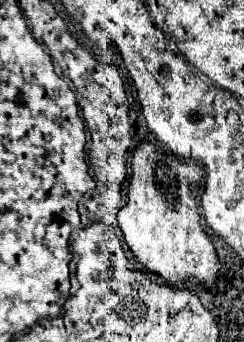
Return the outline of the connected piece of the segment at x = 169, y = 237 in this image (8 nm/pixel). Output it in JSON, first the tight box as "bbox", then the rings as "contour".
{"bbox":[118,141,220,287],"contour":[[[140,141],[132,151],[128,201],[118,213],[118,225],[124,233],[126,245],[140,265],[146,271],[160,275],[168,285],[184,287],[190,279],[212,283],[220,271],[216,249],[200,223],[200,211],[196,205],[200,181],[202,169],[196,163],[184,163],[152,141]]]}

